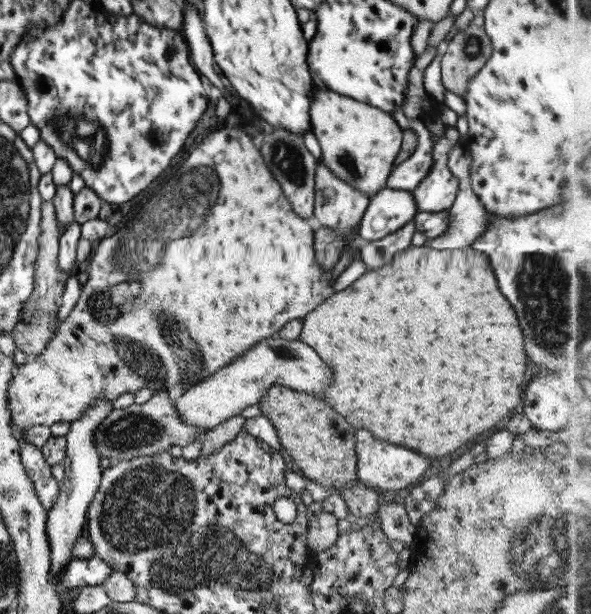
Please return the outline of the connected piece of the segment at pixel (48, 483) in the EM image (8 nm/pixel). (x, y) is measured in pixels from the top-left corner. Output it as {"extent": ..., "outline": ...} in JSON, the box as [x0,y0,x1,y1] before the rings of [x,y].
{"extent":[19,438,58,510],"outline":[[[19,438],[20,449],[19,459],[27,476],[33,483],[33,489],[37,493],[37,498],[45,510],[53,506],[58,494],[58,482],[53,478],[50,467],[45,463],[40,450],[26,444],[23,438]]]}

